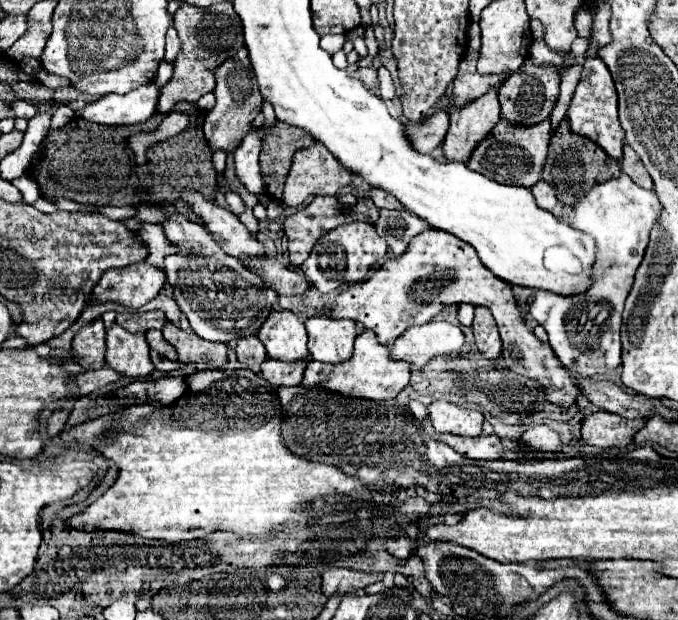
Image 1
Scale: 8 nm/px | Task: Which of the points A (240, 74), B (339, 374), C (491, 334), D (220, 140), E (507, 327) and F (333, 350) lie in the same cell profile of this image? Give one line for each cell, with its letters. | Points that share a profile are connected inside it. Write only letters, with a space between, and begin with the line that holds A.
A D
B
C
E
F

